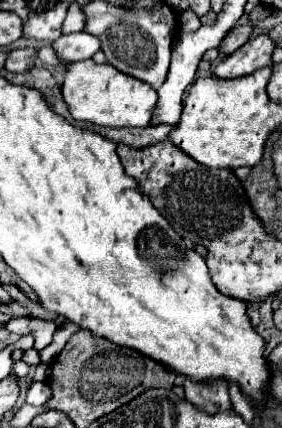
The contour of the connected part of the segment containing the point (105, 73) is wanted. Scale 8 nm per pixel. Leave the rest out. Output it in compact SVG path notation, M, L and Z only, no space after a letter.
M81 60L71 64L67 68L61 92L65 102L69 104L71 116L79 122L85 120L111 128L123 128L123 126L147 128L153 124L155 118L157 92L149 84L119 72L111 64L97 64L93 60Z

